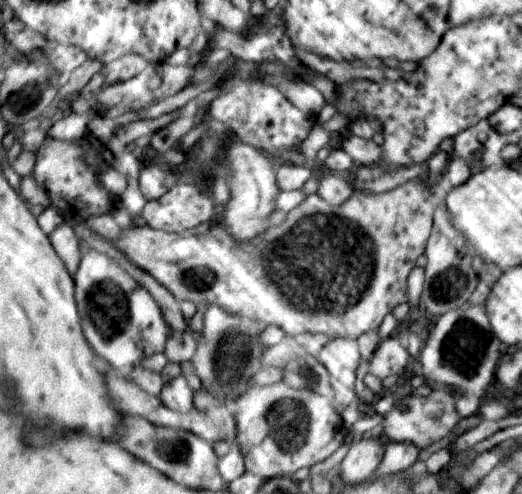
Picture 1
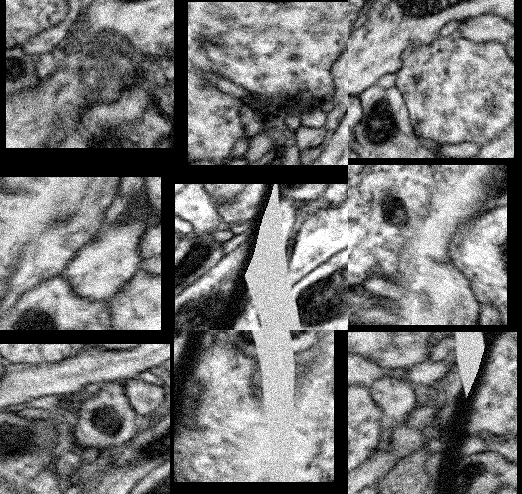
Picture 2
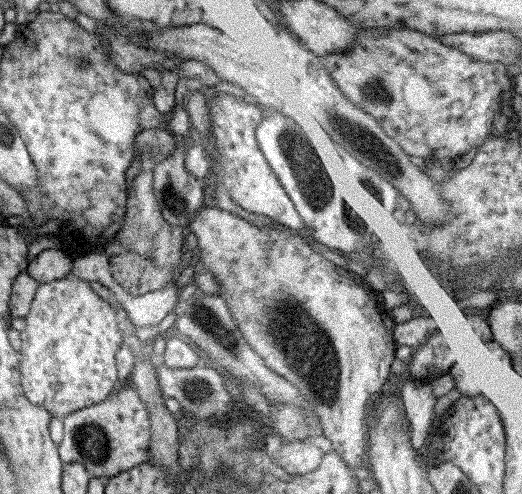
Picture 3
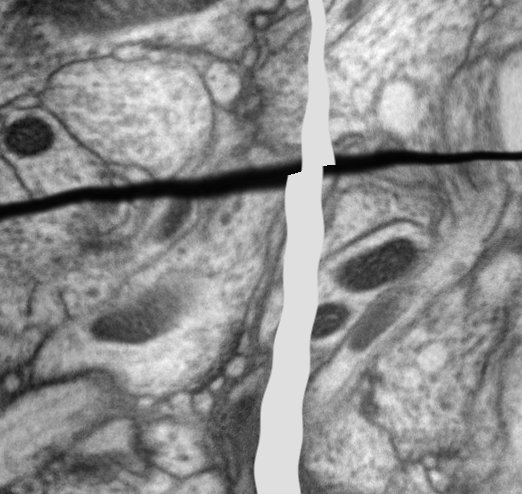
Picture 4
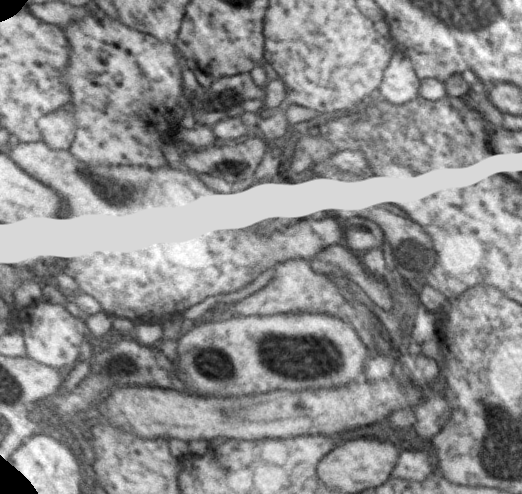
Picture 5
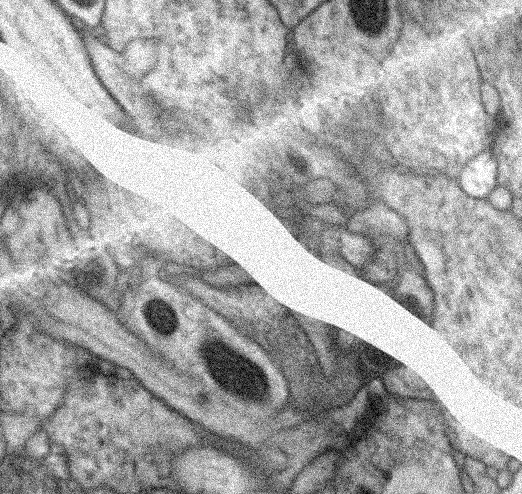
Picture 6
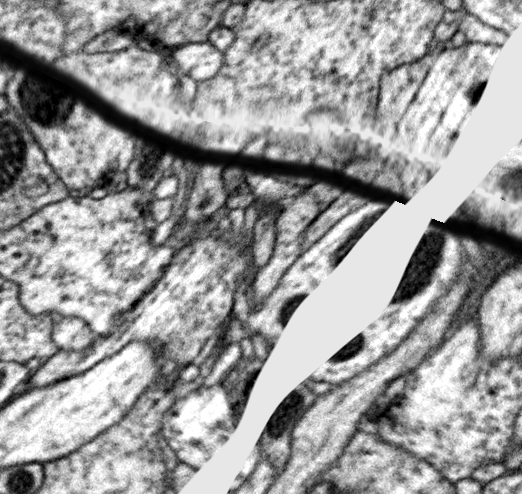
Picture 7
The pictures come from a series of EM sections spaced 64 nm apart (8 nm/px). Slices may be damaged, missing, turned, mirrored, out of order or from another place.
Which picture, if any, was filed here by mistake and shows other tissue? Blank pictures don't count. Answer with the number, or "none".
1

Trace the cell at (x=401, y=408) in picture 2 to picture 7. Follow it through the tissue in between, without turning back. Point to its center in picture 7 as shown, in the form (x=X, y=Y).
(x=200, y=60)

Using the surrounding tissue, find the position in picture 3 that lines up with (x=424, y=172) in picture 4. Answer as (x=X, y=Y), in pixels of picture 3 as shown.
(x=197, y=108)

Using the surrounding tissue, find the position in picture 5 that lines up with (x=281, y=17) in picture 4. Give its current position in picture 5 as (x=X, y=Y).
(x=485, y=94)

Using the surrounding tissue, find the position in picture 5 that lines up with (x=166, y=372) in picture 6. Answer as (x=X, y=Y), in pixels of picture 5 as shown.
(x=253, y=411)

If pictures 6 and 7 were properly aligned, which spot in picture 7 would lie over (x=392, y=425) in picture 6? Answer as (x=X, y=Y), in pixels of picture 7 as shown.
(x=403, y=131)

